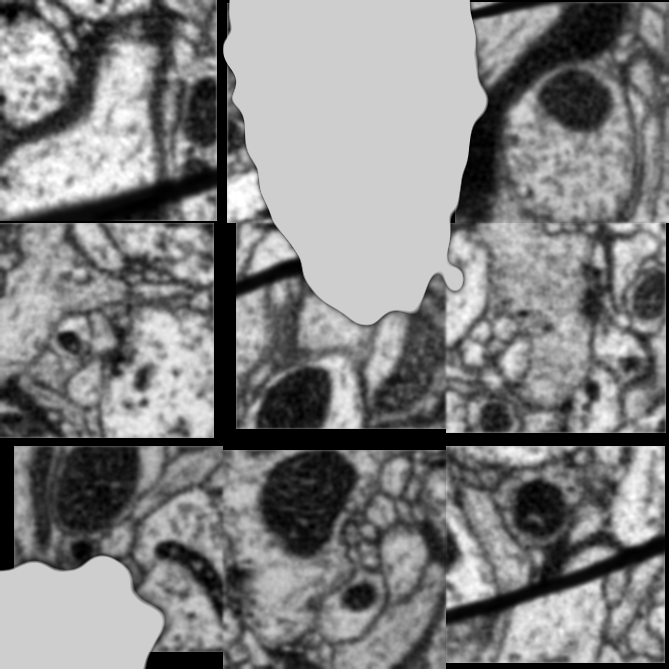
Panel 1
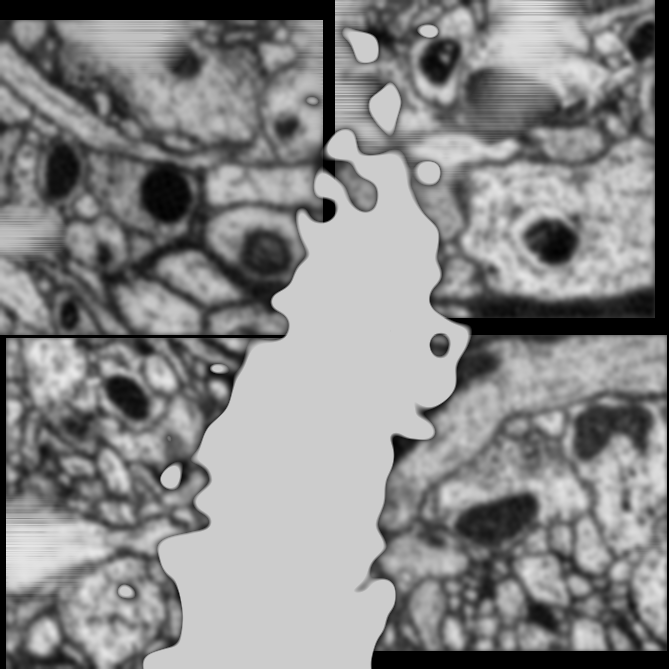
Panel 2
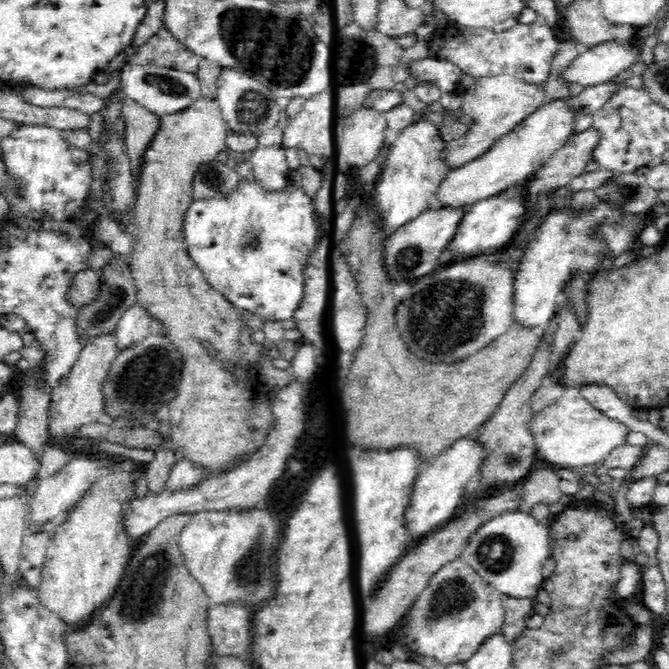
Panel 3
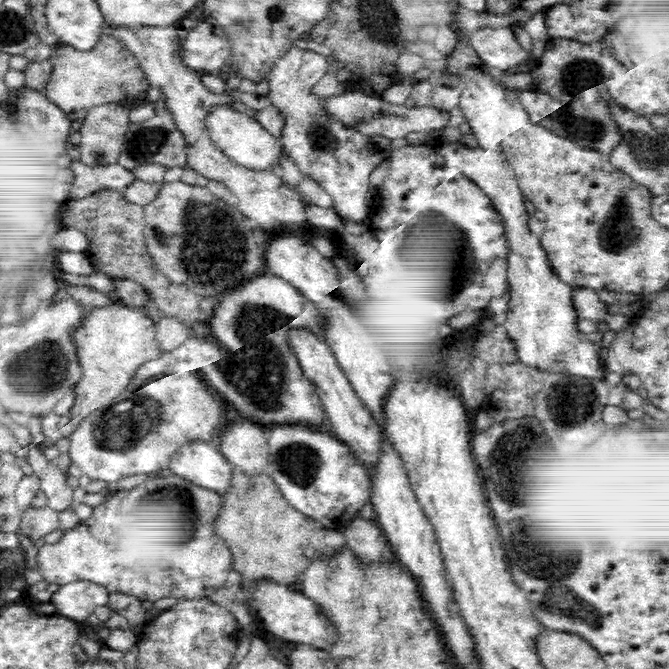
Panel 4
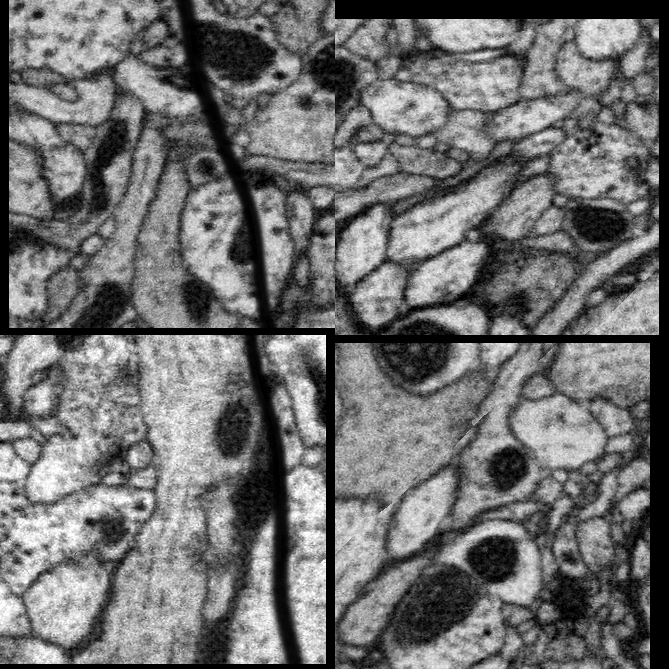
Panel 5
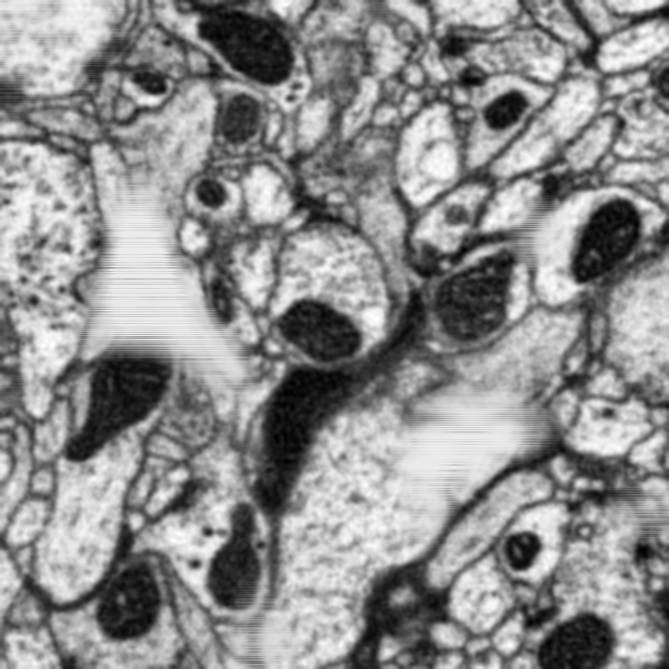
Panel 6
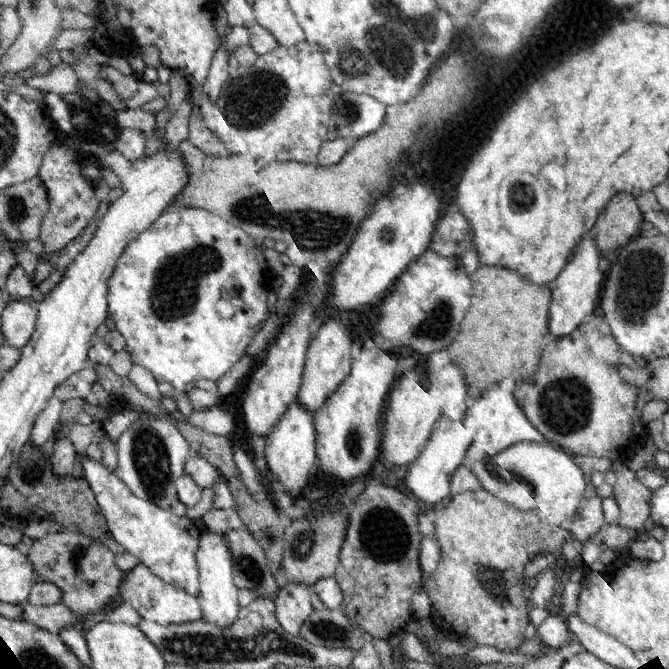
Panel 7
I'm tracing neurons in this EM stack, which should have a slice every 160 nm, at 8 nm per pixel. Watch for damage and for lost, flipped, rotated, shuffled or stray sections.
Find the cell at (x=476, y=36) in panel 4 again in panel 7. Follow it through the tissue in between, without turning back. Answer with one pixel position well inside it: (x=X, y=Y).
(x=17, y=328)

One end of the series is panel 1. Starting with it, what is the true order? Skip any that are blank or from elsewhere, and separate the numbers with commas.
1, 6, 3, 5, 2, 7, 4

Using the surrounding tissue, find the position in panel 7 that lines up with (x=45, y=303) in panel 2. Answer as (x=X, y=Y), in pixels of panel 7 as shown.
(x=227, y=578)

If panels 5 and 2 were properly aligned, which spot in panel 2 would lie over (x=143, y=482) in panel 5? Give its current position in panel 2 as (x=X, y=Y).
(x=555, y=414)

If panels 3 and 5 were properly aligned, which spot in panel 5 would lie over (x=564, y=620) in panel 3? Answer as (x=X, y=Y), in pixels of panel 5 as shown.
(x=562, y=619)

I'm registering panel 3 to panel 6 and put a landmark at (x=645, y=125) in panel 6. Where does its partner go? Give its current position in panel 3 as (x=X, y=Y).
(x=641, y=125)

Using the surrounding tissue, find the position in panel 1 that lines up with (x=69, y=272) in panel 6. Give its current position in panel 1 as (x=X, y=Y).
(x=166, y=587)

